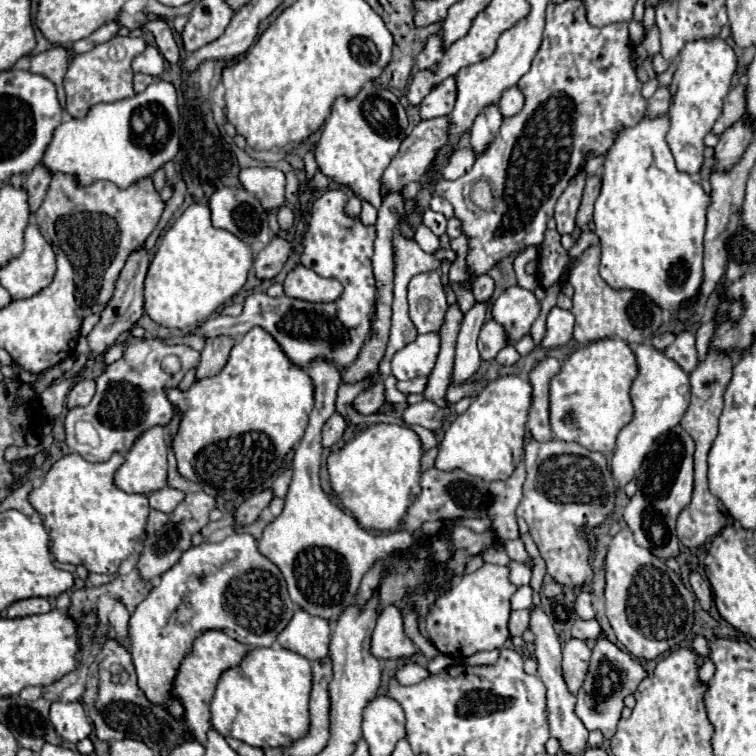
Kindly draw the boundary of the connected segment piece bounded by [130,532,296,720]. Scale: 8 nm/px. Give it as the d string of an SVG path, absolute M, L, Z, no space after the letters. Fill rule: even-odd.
M236 532L224 538L218 544L200 544L182 554L178 564L174 564L168 572L162 574L160 584L150 590L146 600L138 604L134 614L130 616L130 654L138 674L138 686L146 694L146 698L168 710L176 720L184 718L184 708L180 700L172 694L174 678L178 674L180 662L190 654L192 642L206 630L224 630L234 640L248 644L252 648L272 646L276 636L286 628L288 620L296 612L296 604L292 604L286 582L280 570L258 552L256 540L250 534Z

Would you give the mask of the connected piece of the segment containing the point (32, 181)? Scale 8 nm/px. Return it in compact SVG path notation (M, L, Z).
M40 164L28 174L26 184L24 184L24 190L26 190L26 194L28 194L30 214L34 214L34 212L40 208L40 204L42 204L42 200L44 200L44 196L46 196L46 190L48 190L50 180L52 180L50 172L48 172L44 166L40 166Z

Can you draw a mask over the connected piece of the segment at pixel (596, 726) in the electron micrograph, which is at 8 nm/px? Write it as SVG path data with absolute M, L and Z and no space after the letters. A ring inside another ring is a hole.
M598 638L596 646L592 650L586 682L580 688L578 702L576 702L576 714L582 720L582 724L586 726L586 730L600 730L604 734L604 738L611 739L616 732L616 724L618 724L622 708L624 708L624 702L622 702L624 696L628 692L634 692L644 678L646 678L646 672L638 660L634 660L628 652L620 650L610 640Z

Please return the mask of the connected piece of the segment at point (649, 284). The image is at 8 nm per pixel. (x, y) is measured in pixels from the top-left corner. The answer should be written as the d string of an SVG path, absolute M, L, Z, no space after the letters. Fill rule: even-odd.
M644 116L638 124L618 132L600 172L602 186L594 204L594 224L600 238L600 276L612 288L630 288L648 294L660 308L676 314L684 300L698 294L702 284L702 238L706 230L706 208L710 196L690 174L674 166L672 152L664 140L670 128L668 116Z

